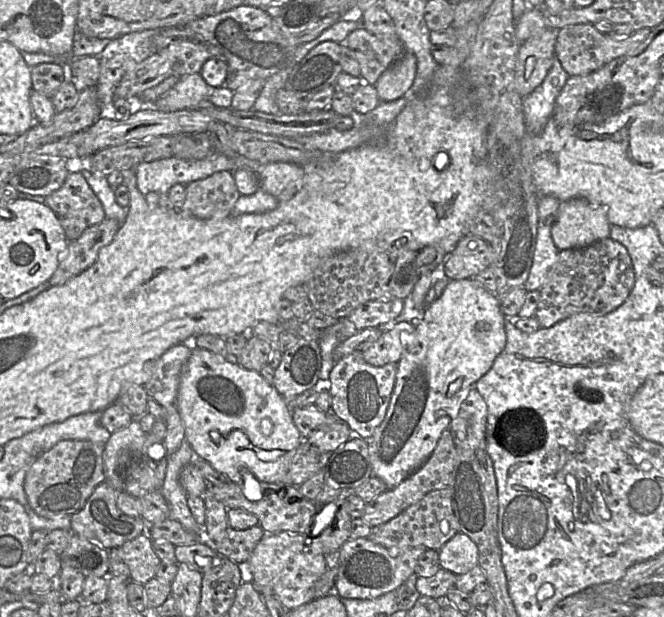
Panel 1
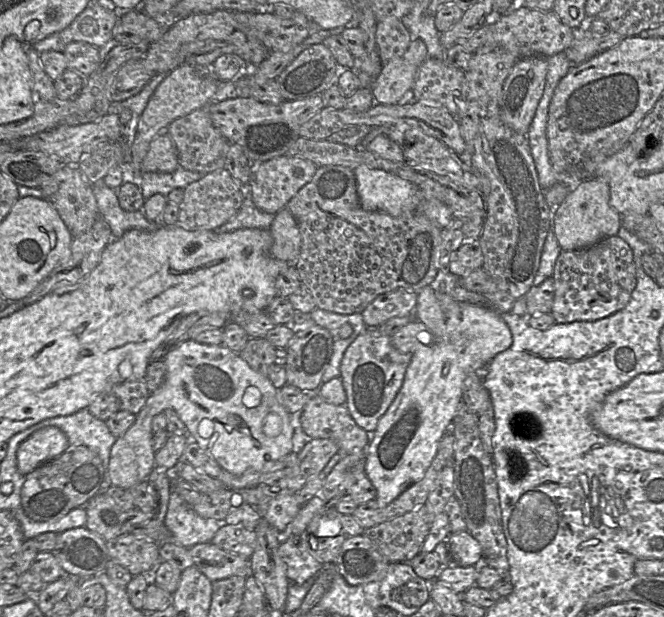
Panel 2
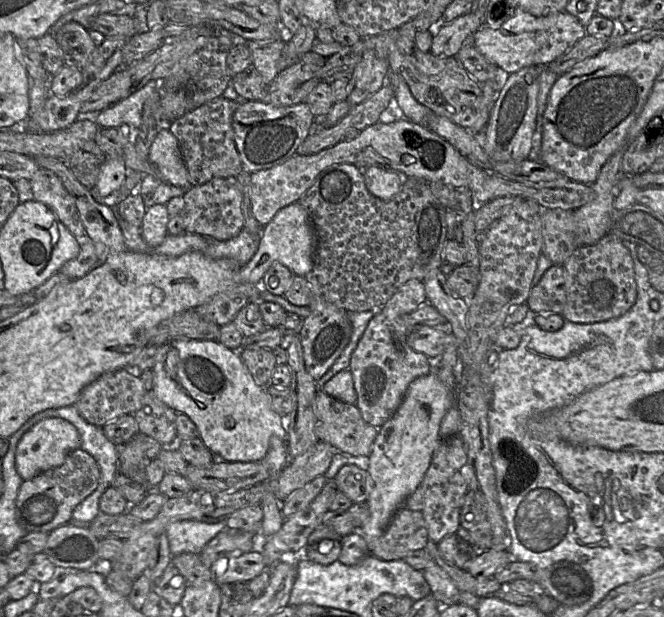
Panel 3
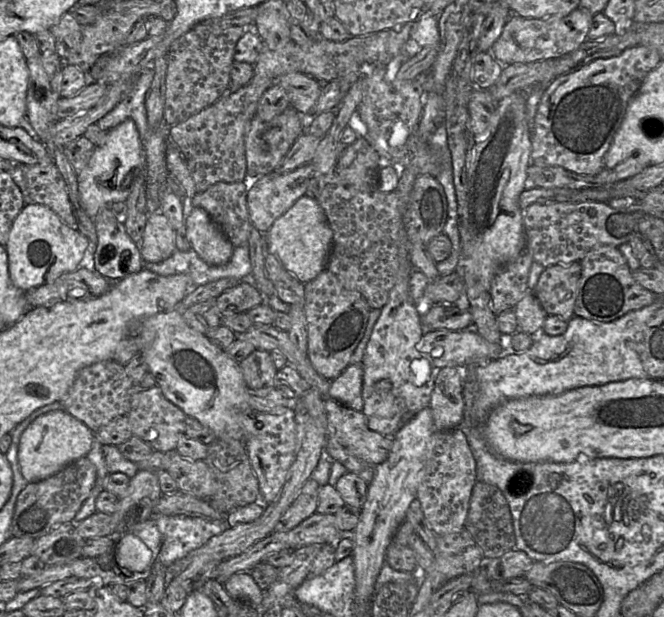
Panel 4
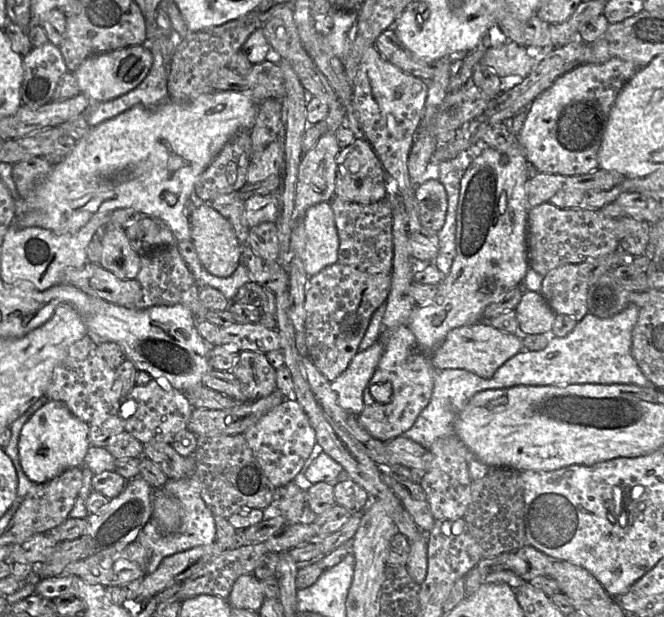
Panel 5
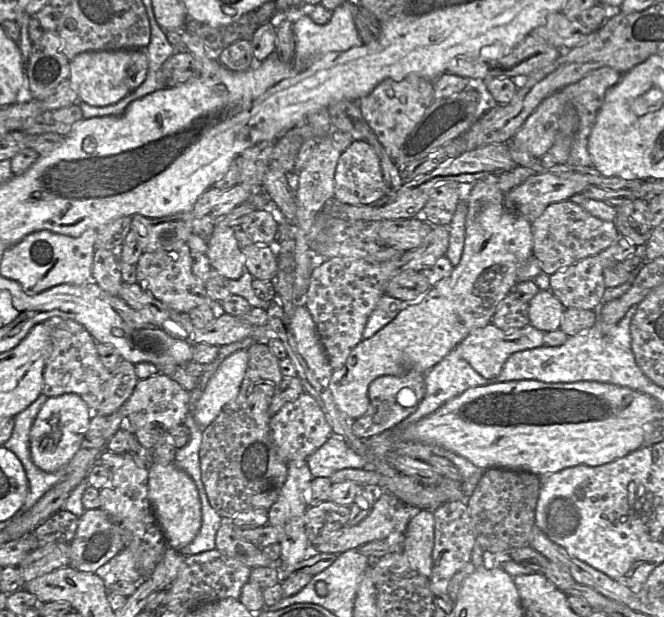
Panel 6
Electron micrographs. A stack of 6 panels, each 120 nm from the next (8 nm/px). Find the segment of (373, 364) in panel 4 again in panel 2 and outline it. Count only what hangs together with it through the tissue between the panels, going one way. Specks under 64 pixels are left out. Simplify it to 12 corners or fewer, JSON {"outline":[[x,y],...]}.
{"outline":[[366,329],[345,351],[345,406],[371,436],[412,354]]}

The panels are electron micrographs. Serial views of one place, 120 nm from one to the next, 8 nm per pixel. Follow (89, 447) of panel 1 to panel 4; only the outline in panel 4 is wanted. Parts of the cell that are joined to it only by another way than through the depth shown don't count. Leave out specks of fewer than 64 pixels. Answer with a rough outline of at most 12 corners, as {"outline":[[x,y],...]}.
{"outline":[[87,456],[19,493],[12,537],[74,517],[95,484]]}

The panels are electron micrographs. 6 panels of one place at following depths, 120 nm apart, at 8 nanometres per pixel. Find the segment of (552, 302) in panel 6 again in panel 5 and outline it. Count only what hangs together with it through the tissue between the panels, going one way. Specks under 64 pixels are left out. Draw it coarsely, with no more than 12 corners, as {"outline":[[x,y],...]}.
{"outline":[[524,290],[515,312],[521,335],[551,333],[556,313]]}

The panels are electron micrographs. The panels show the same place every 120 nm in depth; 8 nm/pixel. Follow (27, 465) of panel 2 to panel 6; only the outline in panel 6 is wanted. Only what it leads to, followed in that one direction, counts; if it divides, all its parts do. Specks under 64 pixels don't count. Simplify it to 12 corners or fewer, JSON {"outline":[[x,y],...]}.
{"outline":[[75,393],[48,398],[30,429],[33,463],[66,466],[92,411]]}

